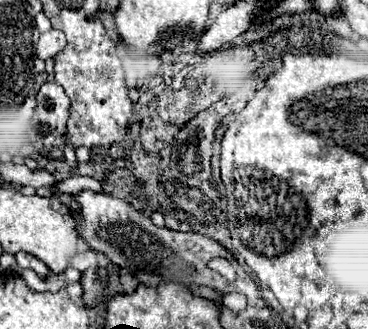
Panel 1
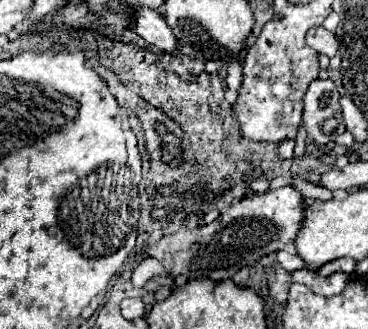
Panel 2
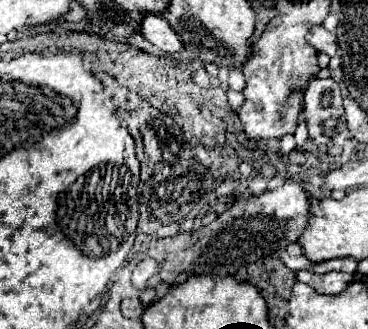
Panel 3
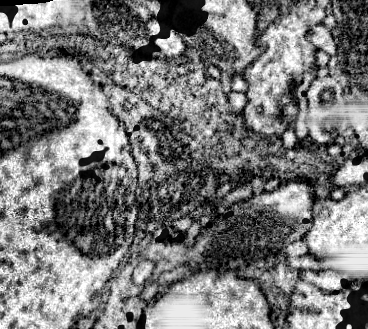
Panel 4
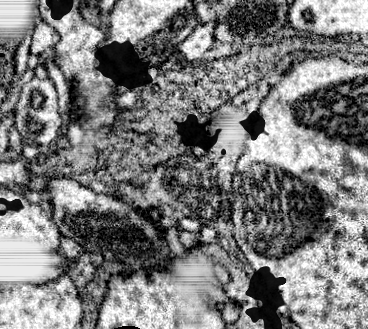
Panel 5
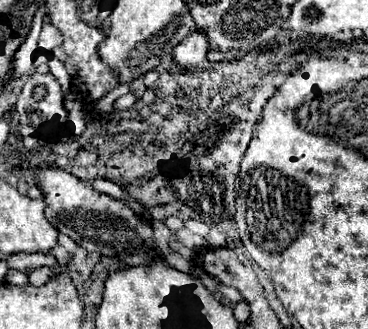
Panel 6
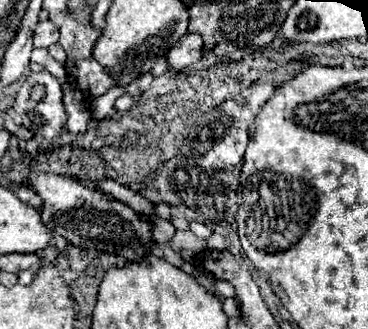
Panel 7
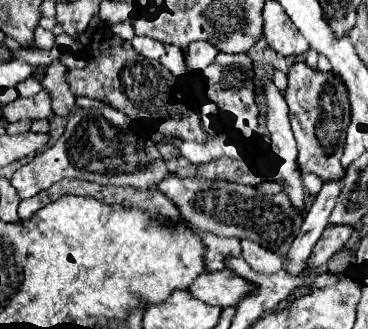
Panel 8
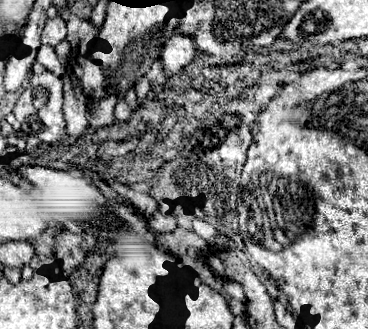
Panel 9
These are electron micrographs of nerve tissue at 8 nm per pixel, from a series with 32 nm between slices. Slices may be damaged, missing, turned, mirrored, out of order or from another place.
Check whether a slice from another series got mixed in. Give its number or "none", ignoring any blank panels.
8

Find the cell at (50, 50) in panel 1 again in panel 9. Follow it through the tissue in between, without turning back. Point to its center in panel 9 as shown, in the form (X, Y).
(56, 30)

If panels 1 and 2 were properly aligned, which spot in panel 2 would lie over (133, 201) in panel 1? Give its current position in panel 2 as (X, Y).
(237, 197)

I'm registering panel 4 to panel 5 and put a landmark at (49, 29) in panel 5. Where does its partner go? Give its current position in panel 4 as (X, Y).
(315, 28)

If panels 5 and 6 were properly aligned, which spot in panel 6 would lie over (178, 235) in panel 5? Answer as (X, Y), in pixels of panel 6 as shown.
(181, 236)

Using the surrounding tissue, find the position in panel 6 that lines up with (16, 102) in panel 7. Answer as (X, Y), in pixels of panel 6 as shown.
(16, 99)

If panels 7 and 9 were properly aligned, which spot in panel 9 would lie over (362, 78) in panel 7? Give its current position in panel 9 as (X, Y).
(364, 75)

